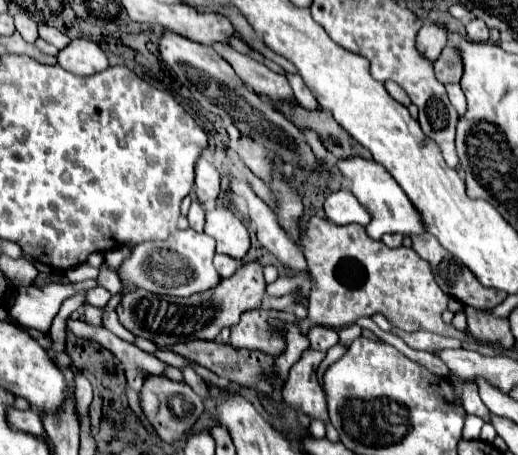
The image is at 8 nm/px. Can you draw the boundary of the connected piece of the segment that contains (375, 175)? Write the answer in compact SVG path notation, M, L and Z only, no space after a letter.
M350 157L338 161L338 169L352 181L352 193L372 215L372 221L366 227L366 233L372 239L380 239L384 233L402 233L408 237L426 233L420 211L412 205L412 201L408 201L406 193L400 189L400 185L396 185L396 181L392 181L392 175L388 175L382 165L376 161L364 161L360 157Z

